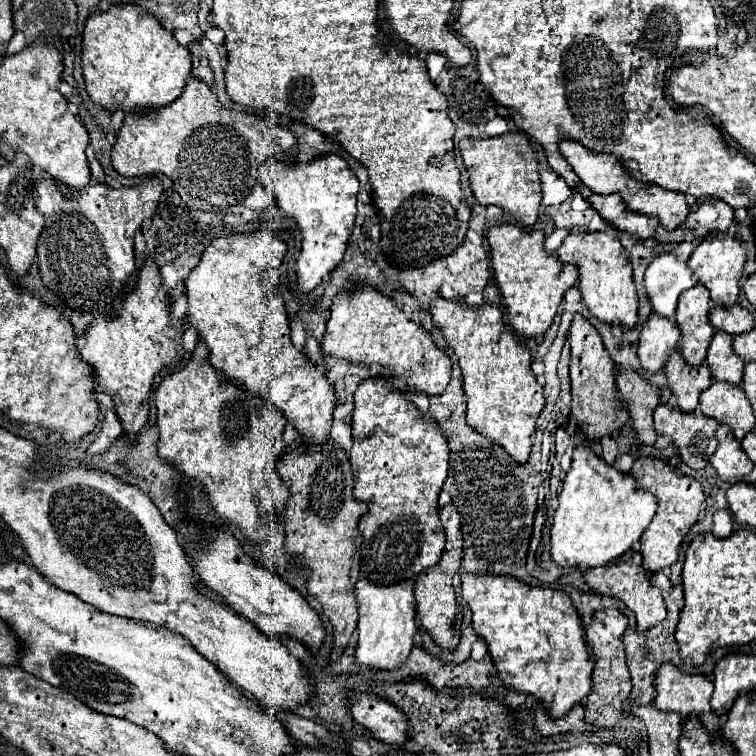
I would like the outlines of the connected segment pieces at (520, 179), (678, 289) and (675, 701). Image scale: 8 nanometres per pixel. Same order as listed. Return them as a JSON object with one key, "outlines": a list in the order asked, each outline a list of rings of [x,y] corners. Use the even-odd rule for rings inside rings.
{"outlines":[[[[510,131],[488,139],[462,139],[458,143],[464,165],[470,175],[470,185],[480,205],[498,205],[512,213],[524,227],[532,227],[540,211],[540,175],[530,139],[522,131]]],[[[672,253],[658,255],[646,269],[644,285],[652,303],[652,311],[674,319],[678,297],[682,291],[694,287],[698,279],[692,275],[686,263]]],[[[664,663],[656,673],[656,699],[654,699],[654,703],[660,711],[676,711],[682,717],[688,717],[692,711],[696,711],[700,715],[700,721],[704,723],[704,727],[712,733],[718,733],[720,721],[718,721],[718,715],[714,713],[714,709],[710,705],[712,691],[714,691],[714,683],[706,675],[686,673],[672,663]]]]}

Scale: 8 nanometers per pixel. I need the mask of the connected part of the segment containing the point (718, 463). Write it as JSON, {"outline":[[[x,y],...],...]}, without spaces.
{"outline":[[[720,425],[716,431],[718,449],[710,457],[710,463],[718,471],[720,479],[728,481],[730,477],[744,477],[754,469],[754,463],[742,451],[740,441],[736,441],[734,431],[728,425]]]}

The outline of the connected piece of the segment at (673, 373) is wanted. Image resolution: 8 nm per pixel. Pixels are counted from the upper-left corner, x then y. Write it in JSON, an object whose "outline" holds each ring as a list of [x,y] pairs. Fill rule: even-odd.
{"outline":[[[674,351],[664,367],[666,371],[666,377],[668,377],[668,383],[670,383],[670,389],[676,397],[676,405],[690,413],[696,409],[698,405],[698,397],[704,389],[708,389],[708,385],[712,383],[712,373],[710,373],[710,367],[708,365],[698,365],[698,367],[692,367],[692,365],[686,365],[684,363],[684,357],[680,351]]]}

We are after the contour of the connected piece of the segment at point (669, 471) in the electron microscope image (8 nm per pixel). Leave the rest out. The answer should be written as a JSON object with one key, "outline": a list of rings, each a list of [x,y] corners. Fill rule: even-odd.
{"outline":[[[638,457],[632,465],[632,475],[636,477],[636,481],[642,489],[648,489],[650,493],[654,493],[660,499],[658,511],[656,511],[652,523],[640,537],[642,557],[644,557],[642,565],[646,571],[654,573],[654,571],[664,569],[678,561],[678,551],[680,551],[682,539],[686,537],[690,527],[698,521],[700,511],[706,509],[706,495],[702,491],[702,485],[694,477],[672,469],[666,461],[656,459],[656,457]]]}

